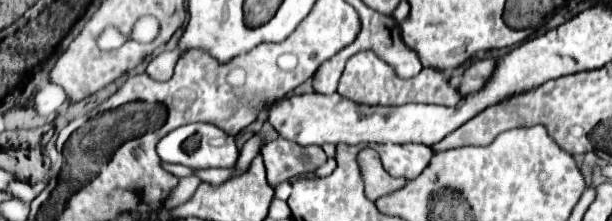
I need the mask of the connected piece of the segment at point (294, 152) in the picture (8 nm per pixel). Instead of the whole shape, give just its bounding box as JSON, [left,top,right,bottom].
[263,138,327,188]

